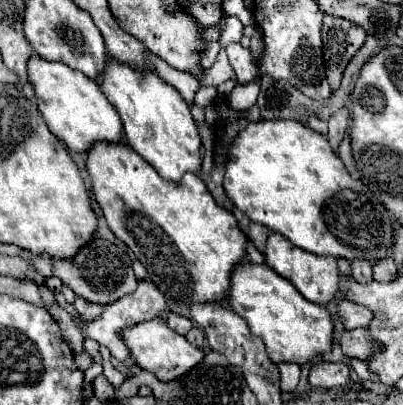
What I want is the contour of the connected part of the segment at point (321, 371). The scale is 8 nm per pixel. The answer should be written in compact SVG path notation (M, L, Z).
M313 363L309 369L309 383L313 387L323 387L323 389L331 389L331 387L345 387L351 381L349 375L349 367L345 363Z

